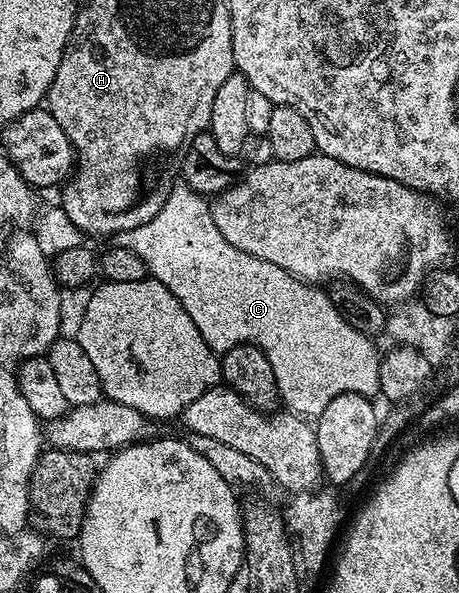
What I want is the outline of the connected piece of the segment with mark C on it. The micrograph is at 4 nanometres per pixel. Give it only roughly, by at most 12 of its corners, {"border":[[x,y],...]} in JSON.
{"border":[[184,183],[116,244],[215,354],[315,419],[383,357],[324,288],[231,247]]}

